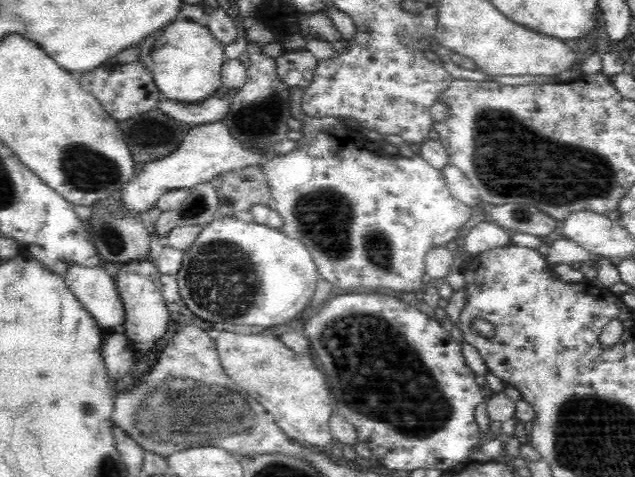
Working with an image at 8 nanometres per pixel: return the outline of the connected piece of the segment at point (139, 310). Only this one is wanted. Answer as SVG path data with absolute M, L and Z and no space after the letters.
M149 259L126 261L118 271L114 272L121 308L124 308L125 340L127 336L130 336L138 352L150 352L154 344L164 336L168 322L170 322L166 301L162 298L161 293L161 275L156 264L154 265L154 262Z

